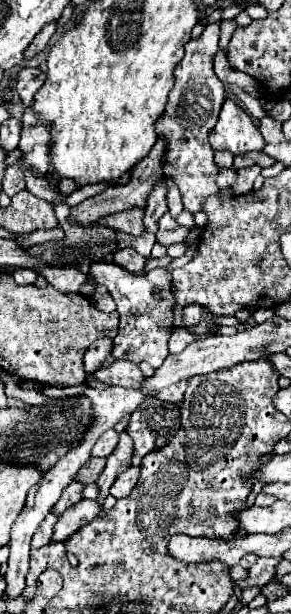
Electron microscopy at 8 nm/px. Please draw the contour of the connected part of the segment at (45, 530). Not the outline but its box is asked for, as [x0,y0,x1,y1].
[32,511,58,549]

